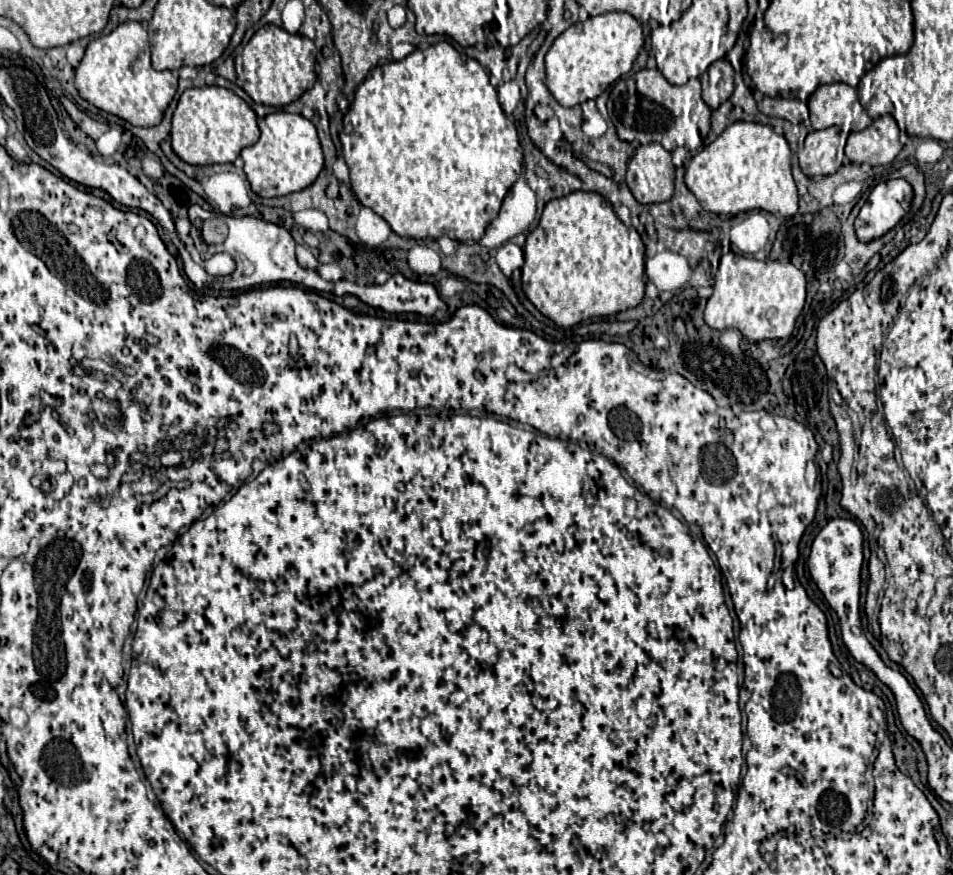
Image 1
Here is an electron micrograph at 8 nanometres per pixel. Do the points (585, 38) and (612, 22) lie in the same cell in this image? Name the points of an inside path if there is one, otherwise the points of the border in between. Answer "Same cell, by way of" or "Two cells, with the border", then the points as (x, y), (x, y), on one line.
Same cell, by way of (600, 33)

